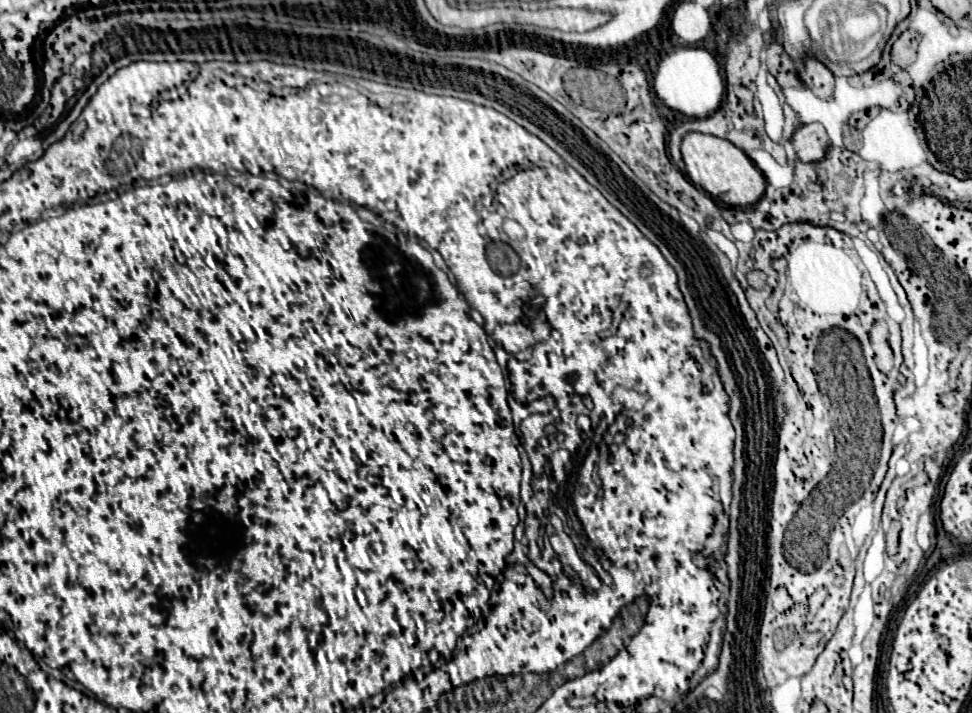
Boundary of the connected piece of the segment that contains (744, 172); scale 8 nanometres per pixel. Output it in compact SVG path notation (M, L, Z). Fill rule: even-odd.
M688 133L682 139L682 159L685 165L684 173L690 177L690 181L728 205L736 207L754 205L764 195L766 189L764 175L742 149L738 149L734 143L726 139L704 133Z

